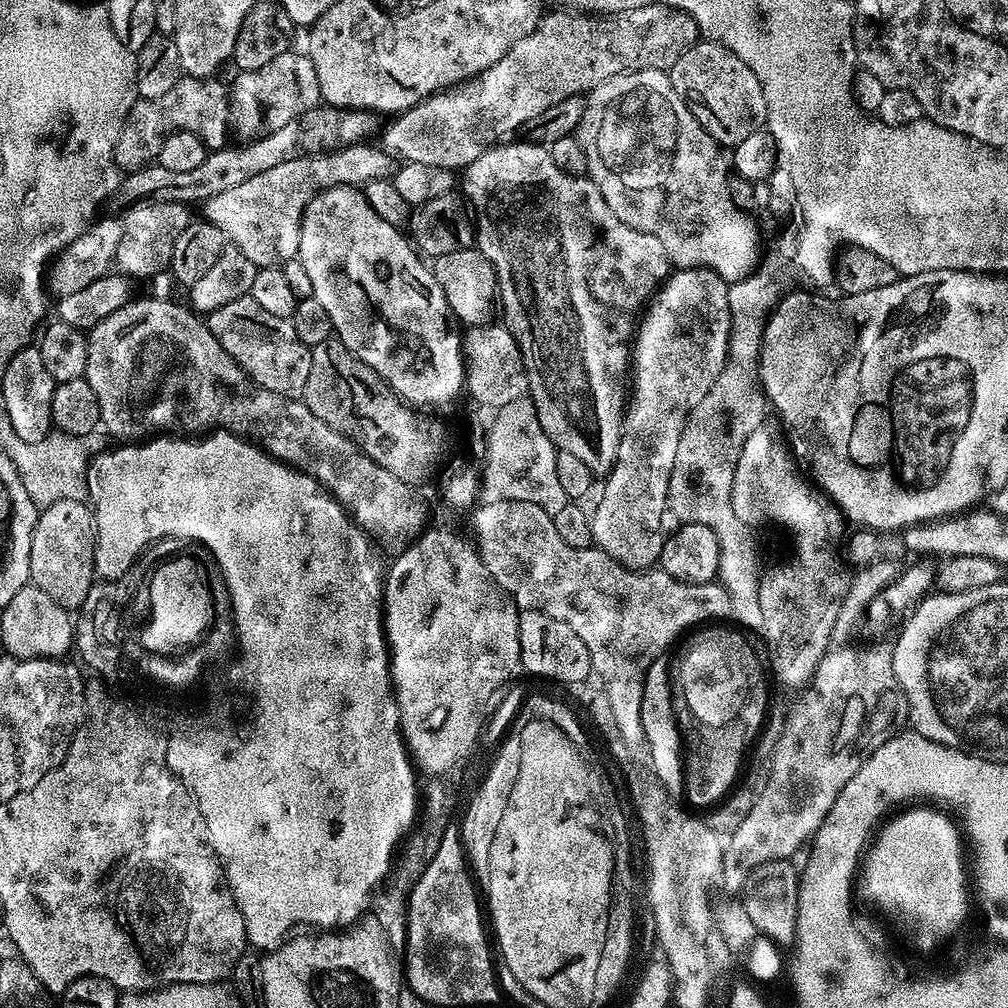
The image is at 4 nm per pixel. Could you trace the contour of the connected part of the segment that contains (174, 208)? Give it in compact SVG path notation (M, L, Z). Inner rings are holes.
M141 202L133 204L123 213L124 233L118 246L115 263L120 264L119 271L129 278L145 276L151 278L160 272L171 269L174 258L174 242L178 242L178 234L186 230L190 223L189 205L174 202Z

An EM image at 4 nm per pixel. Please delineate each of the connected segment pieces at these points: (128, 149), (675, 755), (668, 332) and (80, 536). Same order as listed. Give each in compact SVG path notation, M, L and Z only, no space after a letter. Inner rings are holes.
M181 75L172 89L159 98L137 99L128 115L126 131L122 137L122 156L128 159L128 168L135 170L151 165L160 155L160 143L171 132L194 134L205 148L225 147L224 127L230 124L230 96L216 78Z
M667 655L659 656L650 666L646 674L646 682L642 692L642 728L646 743L646 750L653 758L653 768L659 782L664 787L667 796L675 801L681 801L685 795L684 774L685 765L682 757L682 732L676 722L672 710L670 677Z
M681 268L673 271L668 279L660 285L658 291L653 295L646 308L646 315L639 321L634 333L634 343L630 348L630 395L626 400L626 411L624 421L620 426L620 441L618 442L618 454L614 458L612 468L609 470L606 479L603 481L604 489L600 492L600 501L596 504L596 512L591 513L592 518L592 539L595 547L600 548L605 554L625 564L627 568L647 570L659 561L660 551L665 542L665 537L660 533L662 510L668 507L668 486L670 484L670 470L674 470L674 453L678 450L678 438L682 438L682 430L688 421L688 415L706 398L710 386L722 374L724 363L728 361L728 339L732 333L732 315L730 314L730 302L728 301L729 281L713 272L711 268Z
M63 500L62 502L54 502L47 505L37 515L36 525L34 526L34 534L30 542L30 580L42 590L46 590L46 594L50 594L50 598L54 598L54 602L58 602L58 606L69 610L78 610L83 606L83 600L87 596L87 592L94 585L94 550L96 549L96 522L92 518L91 507L82 500Z

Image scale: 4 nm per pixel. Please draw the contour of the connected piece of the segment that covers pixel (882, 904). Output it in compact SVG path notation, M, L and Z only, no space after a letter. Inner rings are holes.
M932 806L909 808L912 809L902 813L901 816L893 815L879 829L874 843L867 849L866 859L862 864L864 896L874 907L881 908L894 923L909 928L916 935L918 943L935 946L940 940L955 937L965 927L966 921L969 919L968 915L964 913L964 891L970 887L969 873L968 876L964 873L966 848L965 845L964 848L960 845L962 832L957 821L947 811L944 811L945 813L935 812L932 809L935 807Z

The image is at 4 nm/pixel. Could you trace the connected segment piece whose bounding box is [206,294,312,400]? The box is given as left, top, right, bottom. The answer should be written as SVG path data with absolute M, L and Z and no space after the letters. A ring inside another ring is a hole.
M252 295L234 298L218 310L207 313L208 329L218 338L222 350L242 366L245 374L258 386L274 390L291 400L299 400L306 390L306 378L310 375L312 349L294 334L291 320L269 314Z

